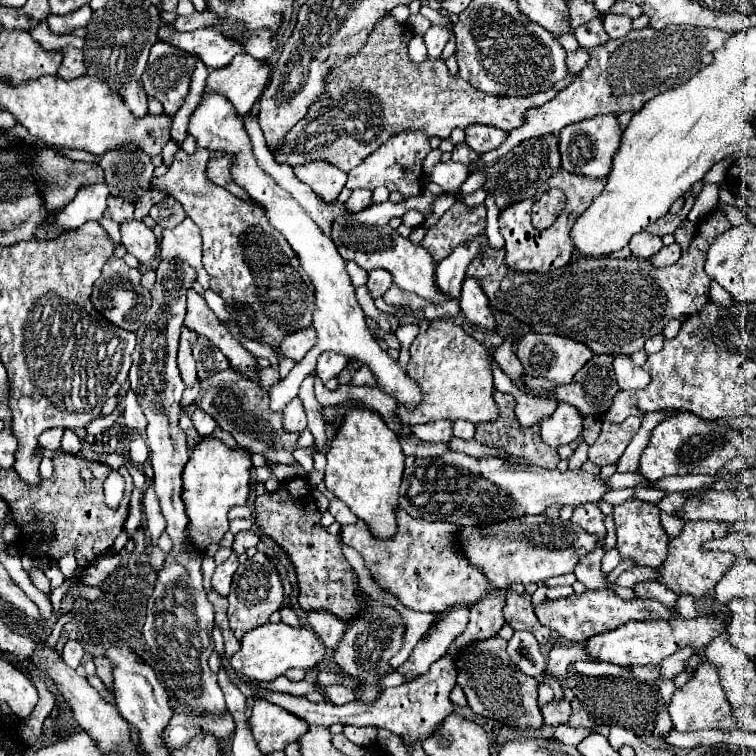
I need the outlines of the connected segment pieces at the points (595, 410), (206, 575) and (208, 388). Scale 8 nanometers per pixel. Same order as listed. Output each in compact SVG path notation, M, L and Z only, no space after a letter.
M594 355L568 385L556 387L556 401L570 403L580 409L584 417L602 415L610 409L612 397L618 393L616 377L612 373L612 355Z
M206 555L203 557L201 571L203 574L203 586L207 593L212 589L211 579L212 579L216 566L217 565L213 557L206 556Z
M226 369L200 381L200 393L194 405L204 409L204 413L208 413L222 431L232 433L236 443L250 453L264 453L270 449L296 449L298 435L282 429L282 413L270 411L266 389L240 377L240 373L236 373L234 369Z

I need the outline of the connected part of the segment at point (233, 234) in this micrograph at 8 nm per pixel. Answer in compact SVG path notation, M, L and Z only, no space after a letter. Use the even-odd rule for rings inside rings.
M182 149L176 151L174 163L162 177L154 177L148 189L164 189L166 195L182 203L186 215L202 231L204 269L210 275L210 287L216 291L228 311L238 317L248 339L254 339L258 331L264 331L262 343L274 347L286 333L312 325L314 311L314 287L310 277L300 269L300 263L288 245L288 241L270 225L262 209L252 201L234 197L226 189L212 185L205 176L210 152L198 149L194 155L186 155ZM242 301L256 311L254 325L248 323L246 313L234 313L230 305Z

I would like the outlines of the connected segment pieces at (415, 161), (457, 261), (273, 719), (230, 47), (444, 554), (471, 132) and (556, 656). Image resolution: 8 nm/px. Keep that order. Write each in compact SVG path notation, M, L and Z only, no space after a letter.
M402 131L400 135L394 135L390 141L386 141L378 151L368 155L356 169L352 169L348 173L346 187L350 191L356 187L372 191L384 185L388 191L402 193L404 199L414 197L422 191L422 161L430 151L428 137L422 131Z
M486 235L474 237L462 245L458 245L444 261L436 265L436 285L442 293L448 293L452 299L460 299L462 281L466 279L468 263L480 253L480 247L486 243Z
M268 701L254 703L248 723L254 741L264 755L272 751L282 751L288 743L296 741L308 729L306 721Z
M162 23L158 29L160 41L180 47L182 51L196 53L210 69L220 69L228 65L238 53L244 53L244 47L238 41L226 39L216 29L196 29L192 33L178 33L168 23Z
M396 511L398 517L398 533L392 539L378 541L366 529L364 521L354 525L344 525L340 535L342 541L354 547L362 557L366 569L372 573L372 579L390 591L404 607L412 611L430 611L430 613L446 613L454 605L474 605L482 597L488 595L490 583L480 573L480 569L472 569L456 549L452 549L452 537L456 537L456 525L442 521L420 521L404 513Z
M488 125L466 127L466 143L468 143L470 149L474 149L480 155L500 147L506 141L506 137L508 137L506 131L494 129L494 127L488 127Z
M570 645L570 647L554 647L550 651L548 657L548 673L552 677L564 679L566 677L566 669L568 665L576 663L576 661L592 661L592 657L588 657L588 651L582 645Z

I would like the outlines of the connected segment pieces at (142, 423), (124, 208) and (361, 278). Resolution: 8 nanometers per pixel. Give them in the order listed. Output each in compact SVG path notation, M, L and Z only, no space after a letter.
M129 390L126 393L124 397L124 406L124 424L129 428L144 432L147 426L147 420L143 414L142 408L137 401L136 394L132 390Z
M110 195L110 197L108 197L108 207L106 207L106 213L104 213L104 215L106 215L108 219L116 221L116 223L128 221L128 219L134 217L134 203Z
M346 263L346 269L348 269L348 275L350 275L354 287L362 287L366 283L368 273L364 273L364 269L360 269L356 263Z

